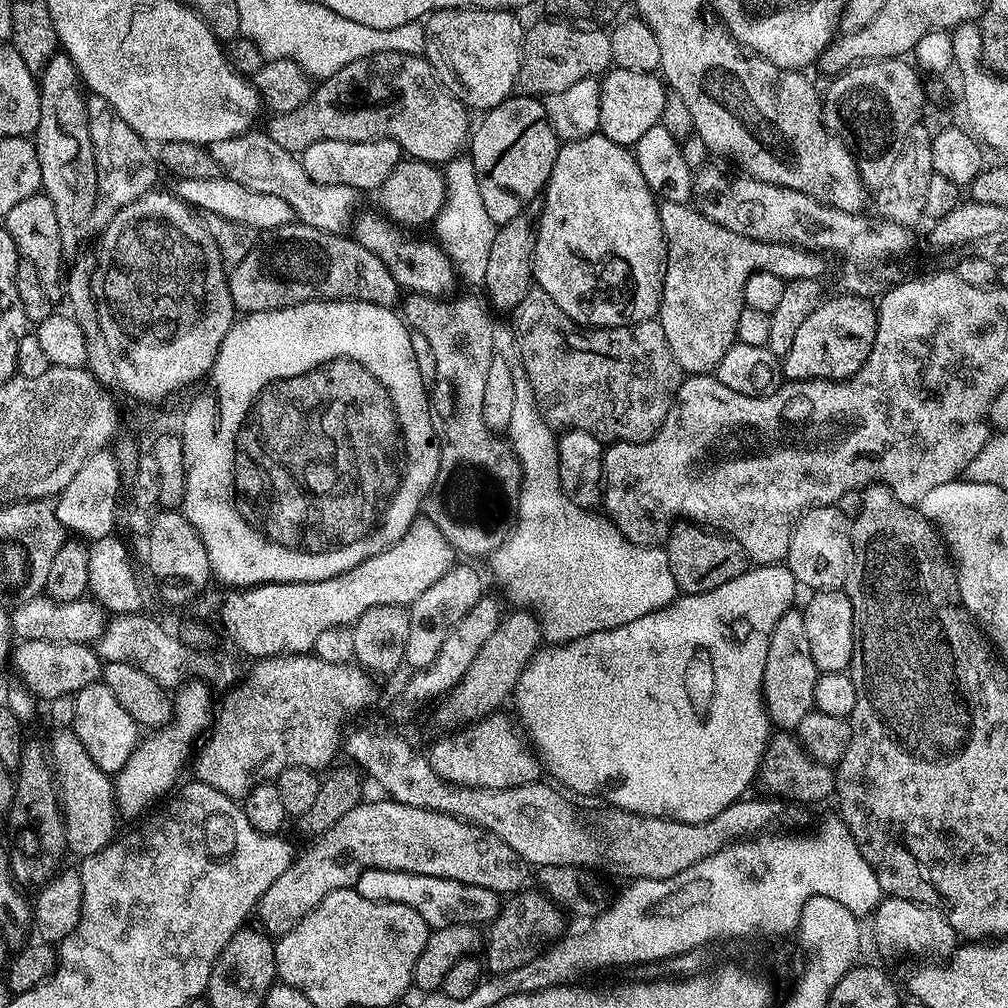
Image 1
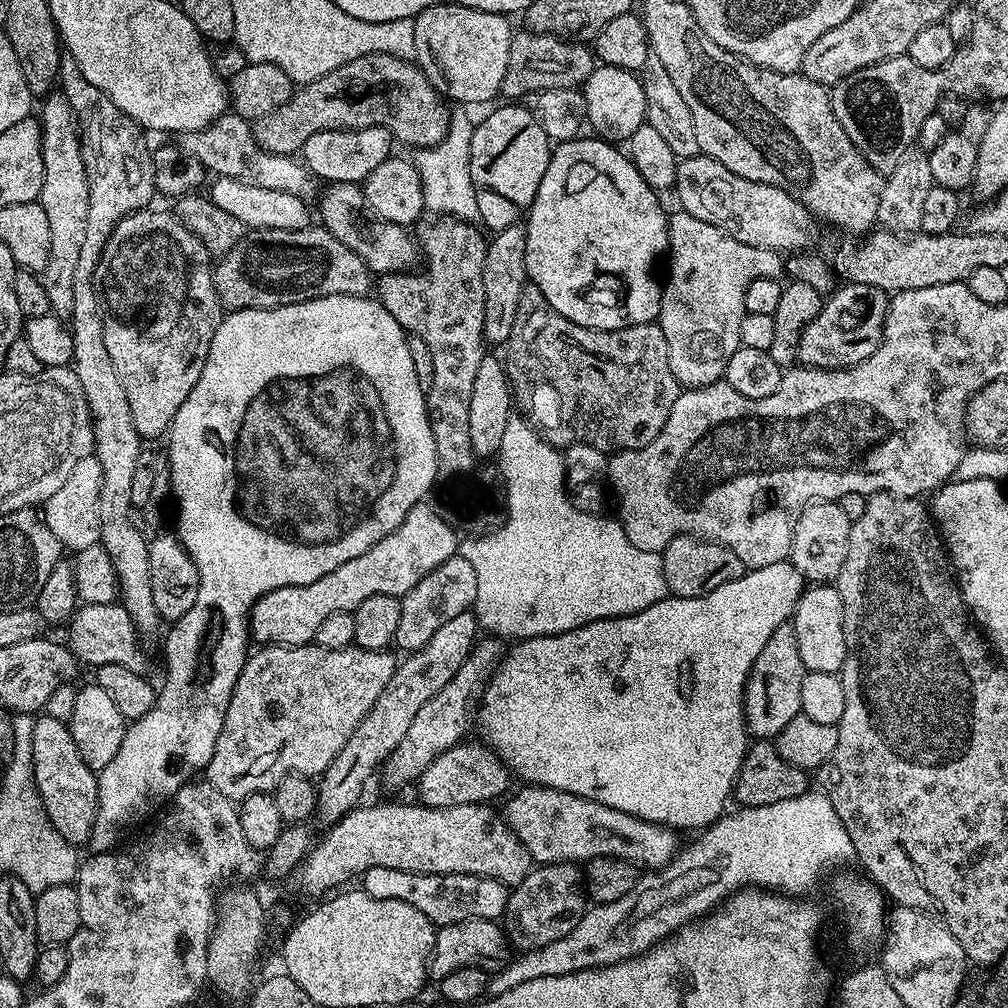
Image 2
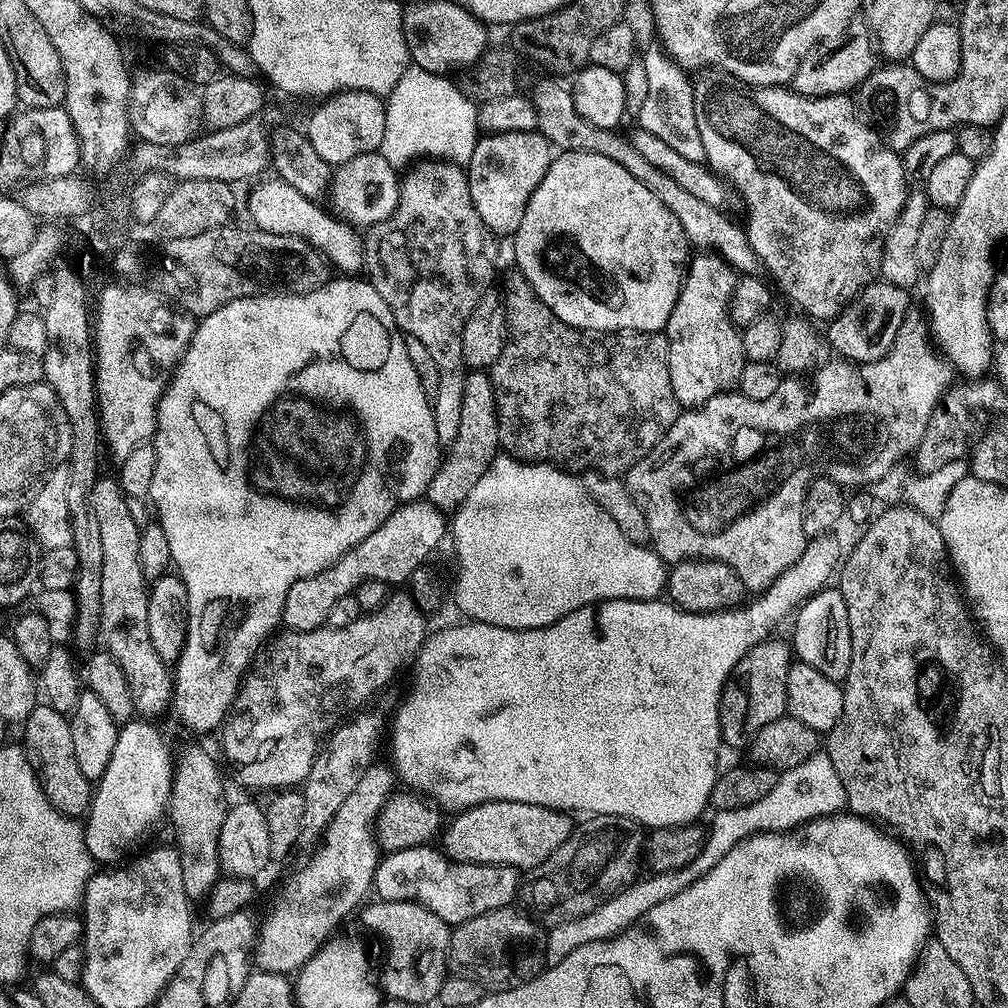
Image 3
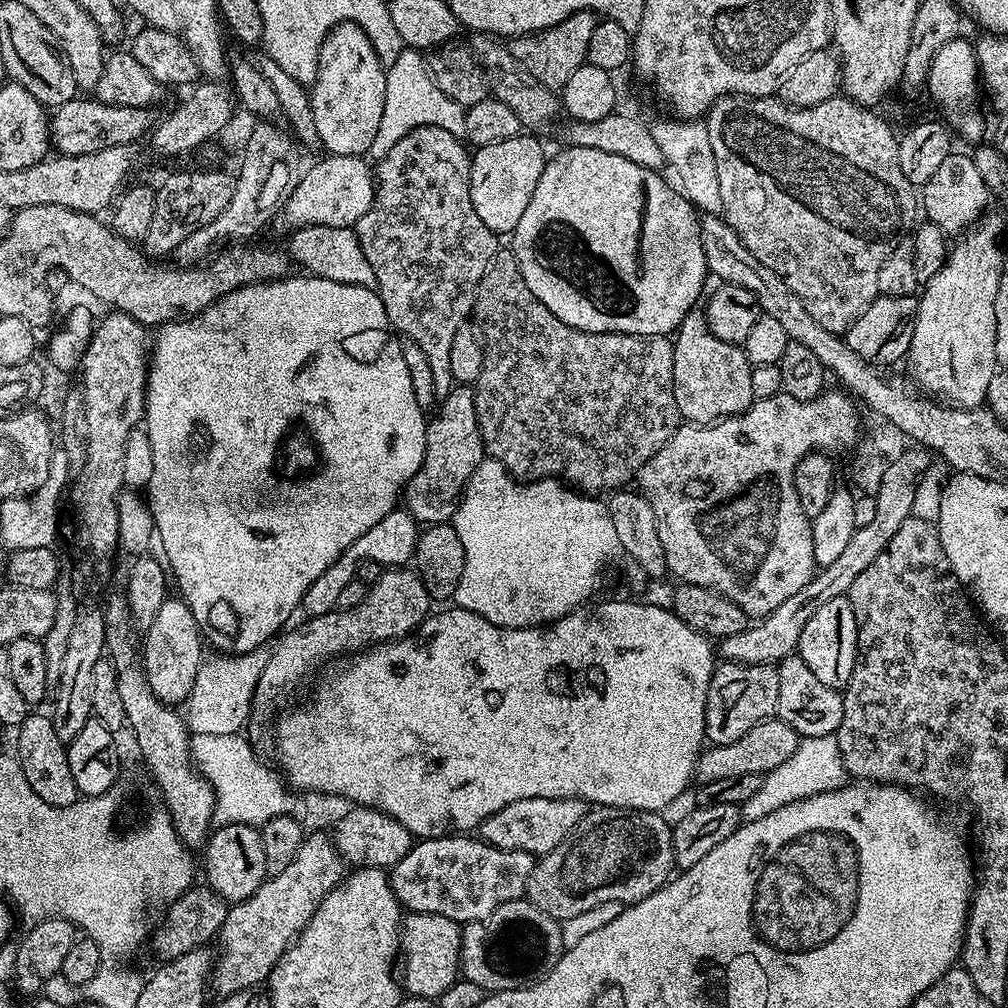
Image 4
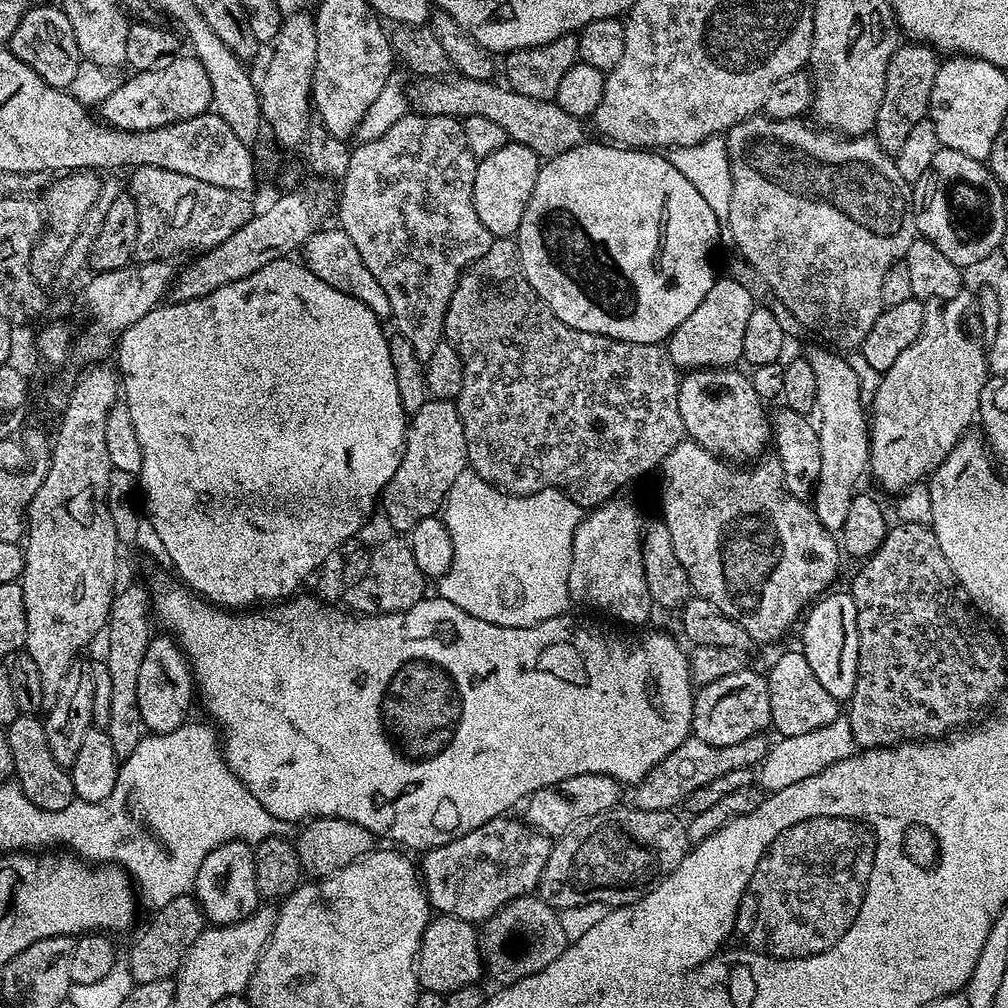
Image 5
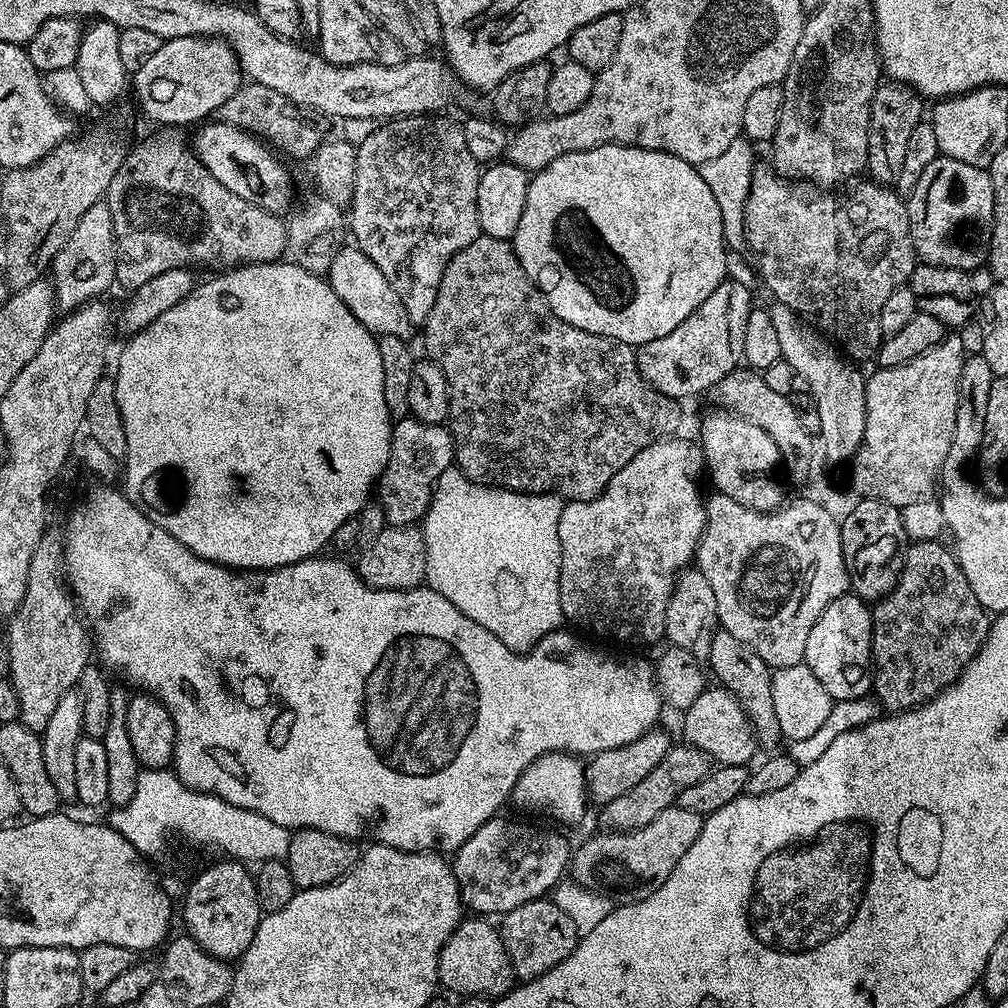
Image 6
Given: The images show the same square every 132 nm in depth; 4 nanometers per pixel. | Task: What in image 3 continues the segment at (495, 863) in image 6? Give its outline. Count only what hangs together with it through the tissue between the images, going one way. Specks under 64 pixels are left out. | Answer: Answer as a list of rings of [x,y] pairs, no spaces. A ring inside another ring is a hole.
[[[421,846],[387,853],[381,859],[380,865],[376,867],[372,883],[375,895],[381,900],[390,902],[420,904],[423,908],[428,908],[434,914],[438,914],[438,918],[442,918],[442,922],[449,926],[461,924],[470,918],[478,918],[478,914],[486,914],[490,910],[507,908],[513,903],[512,899],[515,896],[517,899],[522,888],[522,876],[517,869],[511,868],[508,864],[471,864],[450,860],[443,851],[432,847]]]

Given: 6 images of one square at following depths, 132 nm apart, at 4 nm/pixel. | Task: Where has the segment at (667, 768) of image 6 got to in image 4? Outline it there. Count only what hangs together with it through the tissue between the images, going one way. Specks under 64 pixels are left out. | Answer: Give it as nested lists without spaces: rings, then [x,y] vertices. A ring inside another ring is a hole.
[[[778,718],[763,720],[754,730],[746,730],[738,742],[726,742],[725,744],[712,744],[705,747],[696,760],[694,780],[697,785],[706,785],[719,782],[721,778],[734,778],[739,781],[750,774],[764,776],[770,770],[778,770],[794,750],[798,750],[802,737],[786,722]]]

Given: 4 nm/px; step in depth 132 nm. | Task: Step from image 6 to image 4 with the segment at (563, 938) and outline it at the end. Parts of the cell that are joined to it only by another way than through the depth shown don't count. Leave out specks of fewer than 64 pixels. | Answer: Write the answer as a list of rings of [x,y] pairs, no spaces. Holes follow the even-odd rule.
[[[527,898],[511,900],[484,920],[471,920],[460,934],[460,971],[463,979],[482,986],[486,994],[524,988],[541,980],[565,950],[561,921],[550,918]]]

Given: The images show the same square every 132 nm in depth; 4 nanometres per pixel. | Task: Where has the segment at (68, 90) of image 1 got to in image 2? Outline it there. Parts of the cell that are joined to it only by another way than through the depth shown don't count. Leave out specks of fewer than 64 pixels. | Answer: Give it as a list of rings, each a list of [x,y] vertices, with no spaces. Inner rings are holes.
[[[56,90],[43,101],[44,109],[38,112],[42,138],[42,190],[38,203],[46,210],[46,219],[50,225],[50,262],[46,262],[43,272],[39,273],[38,283],[46,286],[46,294],[50,298],[51,315],[61,318],[71,317],[74,310],[74,269],[78,267],[78,257],[82,251],[82,242],[86,239],[86,218],[90,211],[90,192],[86,182],[86,166],[82,162],[80,149],[80,133],[76,126],[76,116],[72,107],[66,102],[64,93]]]

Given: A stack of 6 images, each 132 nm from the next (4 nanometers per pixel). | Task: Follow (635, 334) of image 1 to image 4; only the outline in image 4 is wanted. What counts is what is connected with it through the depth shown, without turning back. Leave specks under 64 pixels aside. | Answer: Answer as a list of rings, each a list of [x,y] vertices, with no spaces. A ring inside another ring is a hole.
[[[501,247],[499,252],[490,258],[490,266],[486,266],[486,274],[476,287],[476,297],[472,307],[471,319],[476,320],[475,327],[484,346],[484,361],[482,362],[482,374],[476,379],[474,391],[474,406],[478,418],[478,430],[484,443],[485,453],[491,459],[502,462],[502,466],[513,478],[521,482],[533,480],[551,480],[559,478],[577,489],[588,494],[600,494],[596,492],[611,493],[613,490],[623,489],[637,479],[640,468],[670,442],[670,438],[682,423],[682,417],[678,410],[678,402],[674,402],[674,350],[672,340],[668,336],[635,336],[625,332],[587,332],[578,330],[574,326],[566,326],[562,318],[550,314],[538,298],[526,286],[526,282],[520,273],[520,267],[516,261],[516,255],[511,247]]]

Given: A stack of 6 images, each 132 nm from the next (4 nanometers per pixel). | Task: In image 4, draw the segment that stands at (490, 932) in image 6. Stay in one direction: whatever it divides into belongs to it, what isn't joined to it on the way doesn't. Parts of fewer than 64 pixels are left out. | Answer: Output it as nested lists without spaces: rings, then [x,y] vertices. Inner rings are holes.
[[[408,912],[402,920],[402,988],[408,996],[421,996],[435,1001],[461,975],[460,934],[462,928],[455,920],[438,914]]]

